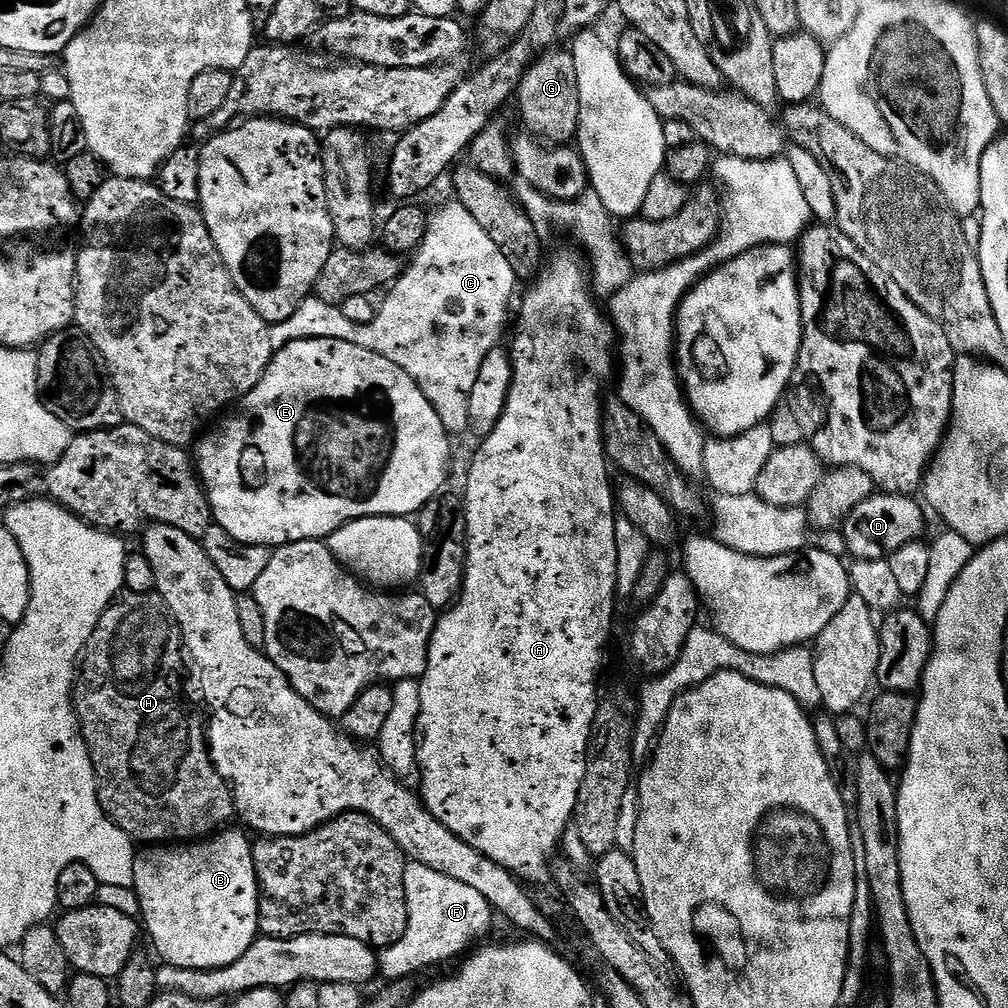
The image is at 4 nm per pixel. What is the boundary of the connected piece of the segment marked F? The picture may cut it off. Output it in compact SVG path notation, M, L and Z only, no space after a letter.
M405 863L404 885L408 907L406 934L402 934L398 943L383 949L378 956L379 975L385 976L388 982L415 977L415 972L423 968L452 960L459 952L467 953L473 945L485 939L483 936L491 930L494 917L492 905L482 898L482 894L478 894L478 890L454 878L446 878L446 874L438 874L438 870L430 870L430 866Z

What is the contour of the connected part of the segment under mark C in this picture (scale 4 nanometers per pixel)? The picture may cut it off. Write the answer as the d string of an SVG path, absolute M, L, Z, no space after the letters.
M459 202L451 203L446 205L445 208L438 209L436 213L434 211L431 213L424 245L411 257L411 260L413 259L412 264L410 260L410 263L397 278L396 283L387 289L386 295L388 297L382 302L379 301L376 317L369 324L352 324L349 319L343 317L343 312L339 306L309 298L302 302L302 306L298 306L298 310L294 310L294 314L290 314L290 318L286 318L286 322L278 322L271 325L270 342L273 349L277 349L285 348L291 340L338 338L342 342L354 342L354 346L362 346L366 350L374 350L374 354L382 354L382 358L390 358L390 362L394 362L394 366L406 370L406 374L410 374L410 378L414 378L414 382L422 390L422 394L426 394L426 398L432 403L434 410L438 410L438 418L442 418L442 426L446 426L449 434L456 434L456 432L464 434L468 431L467 411L474 382L478 379L482 362L486 360L486 356L501 343L500 339L504 336L504 323L508 320L508 303L512 300L512 291L518 287L518 281L514 270L510 270L510 262L506 262L506 254L502 254L502 250L498 250L498 246L494 246L494 241L490 239L490 234L486 234L484 227L478 222L474 222L474 217L470 215L470 210L466 210Z

